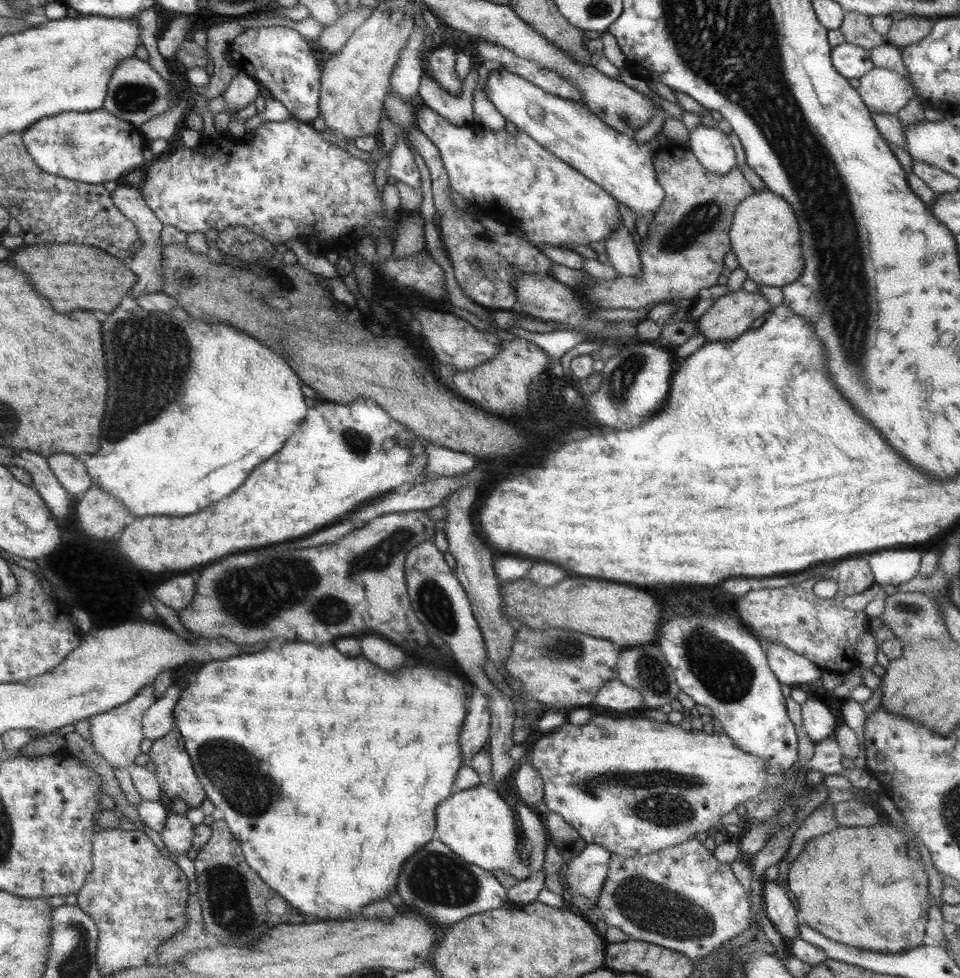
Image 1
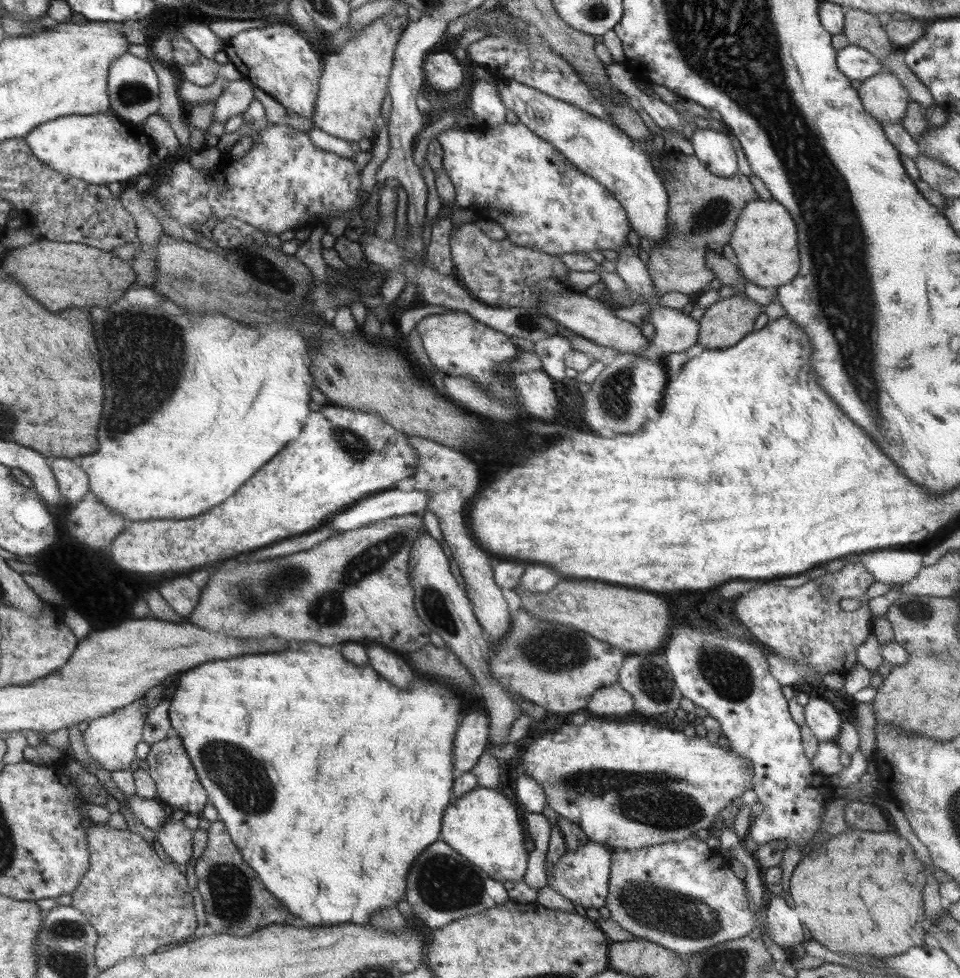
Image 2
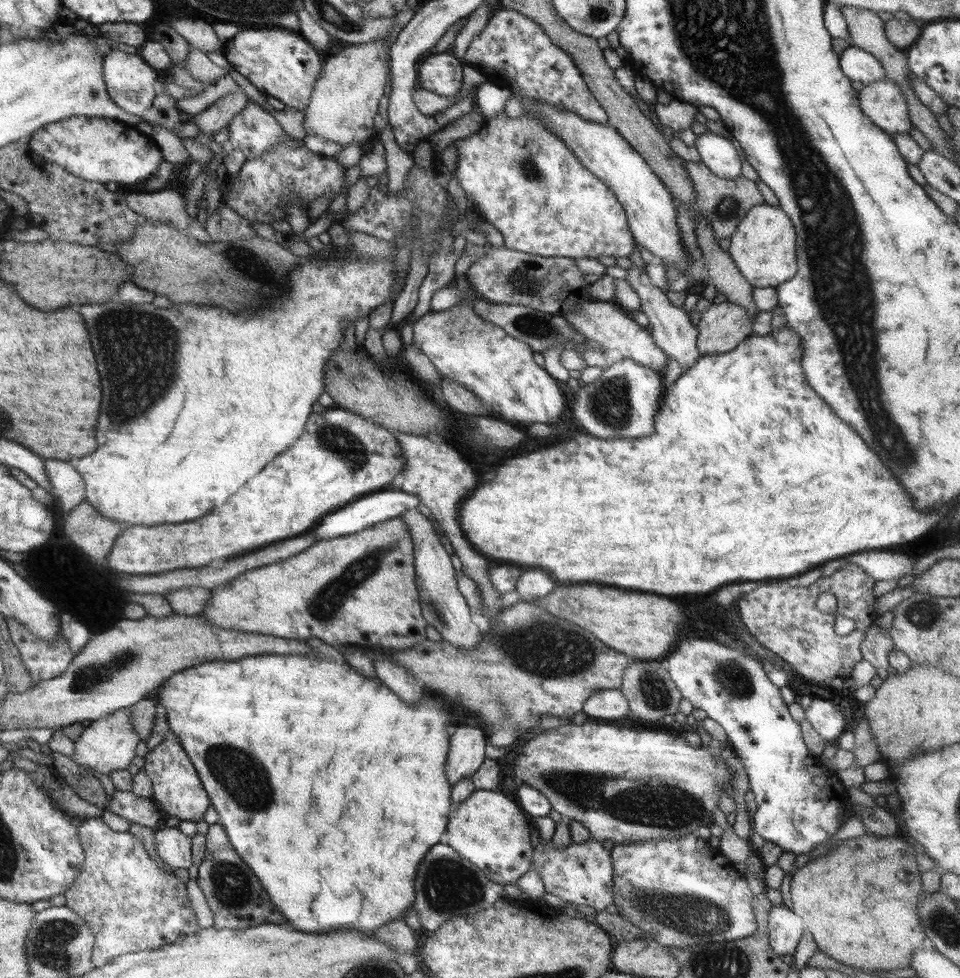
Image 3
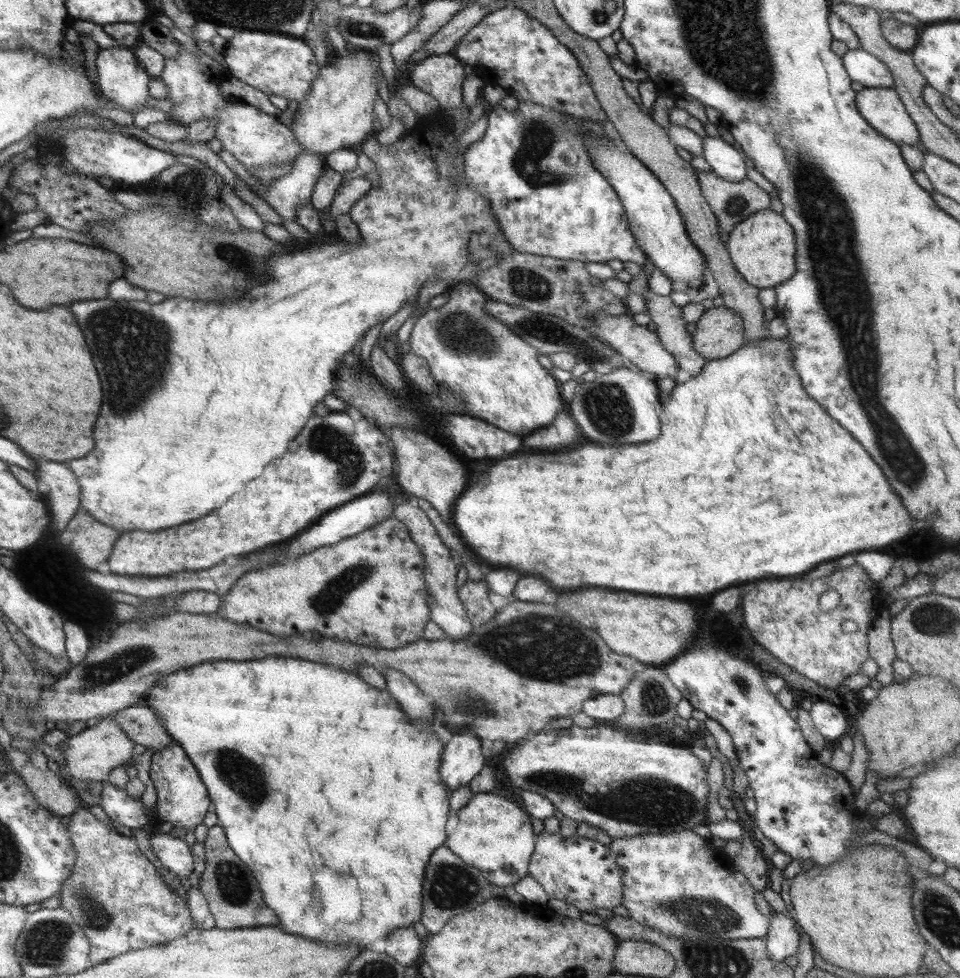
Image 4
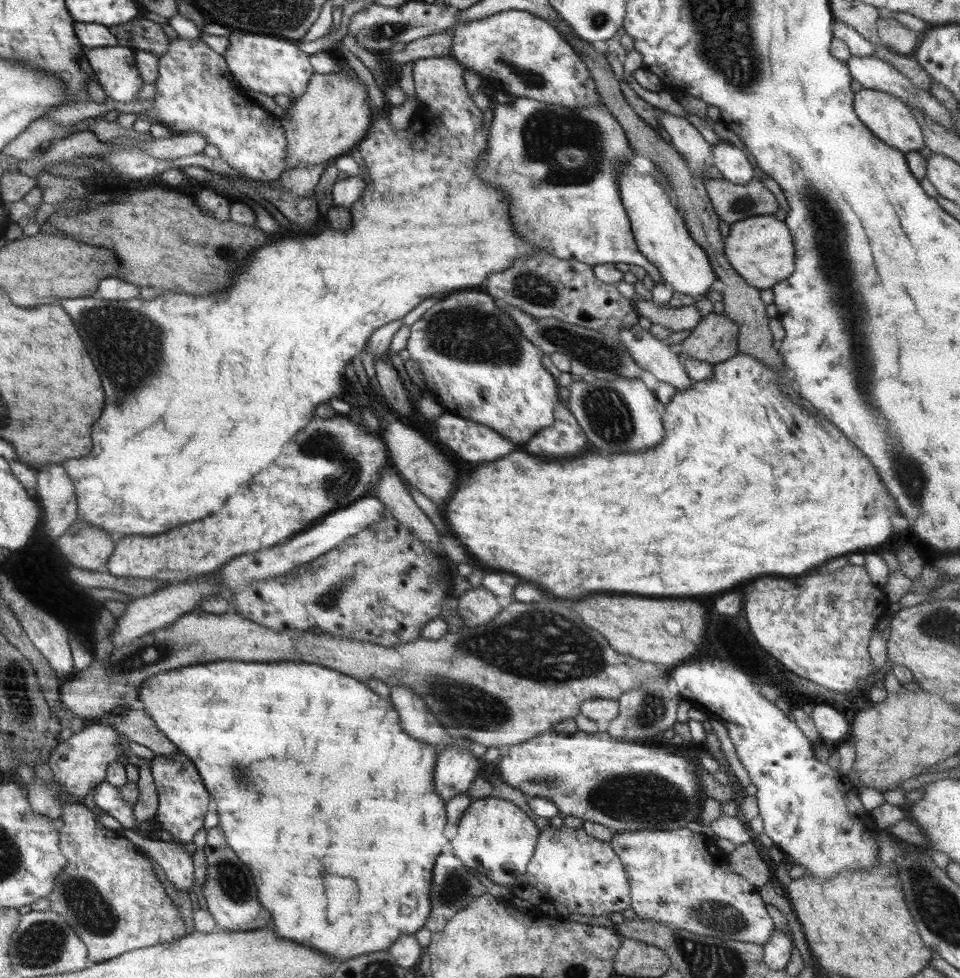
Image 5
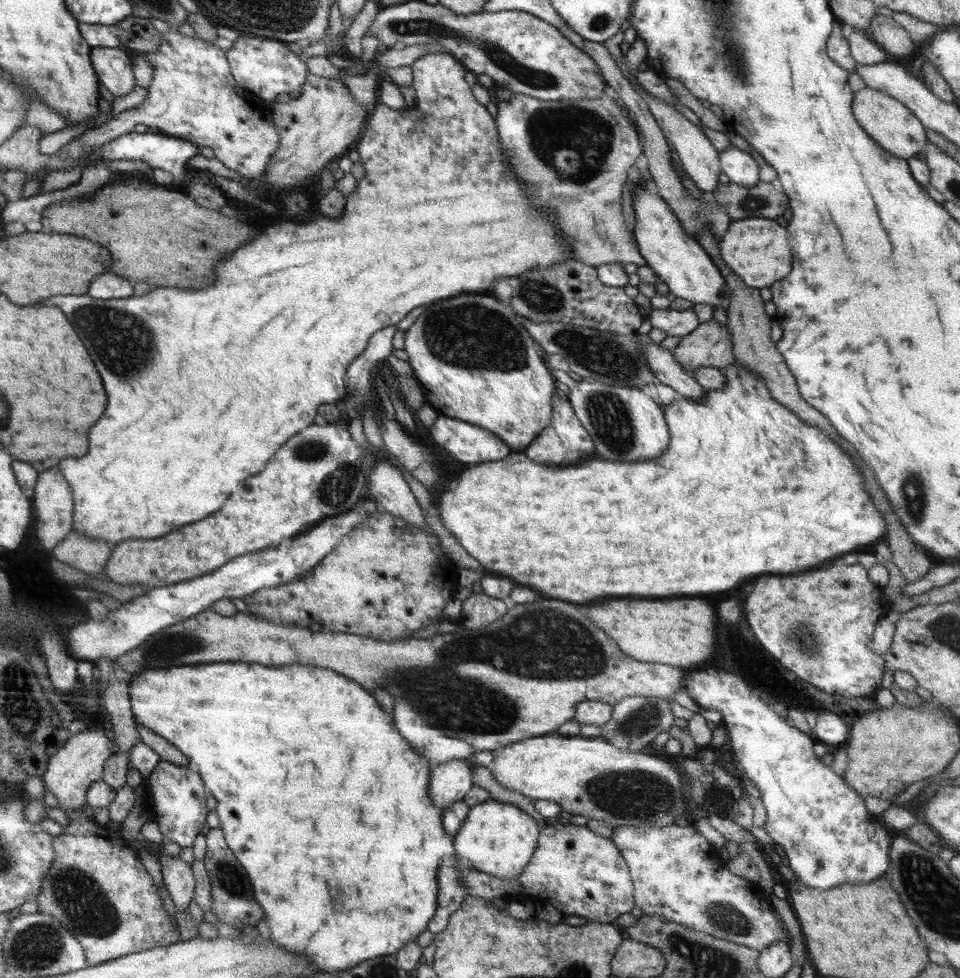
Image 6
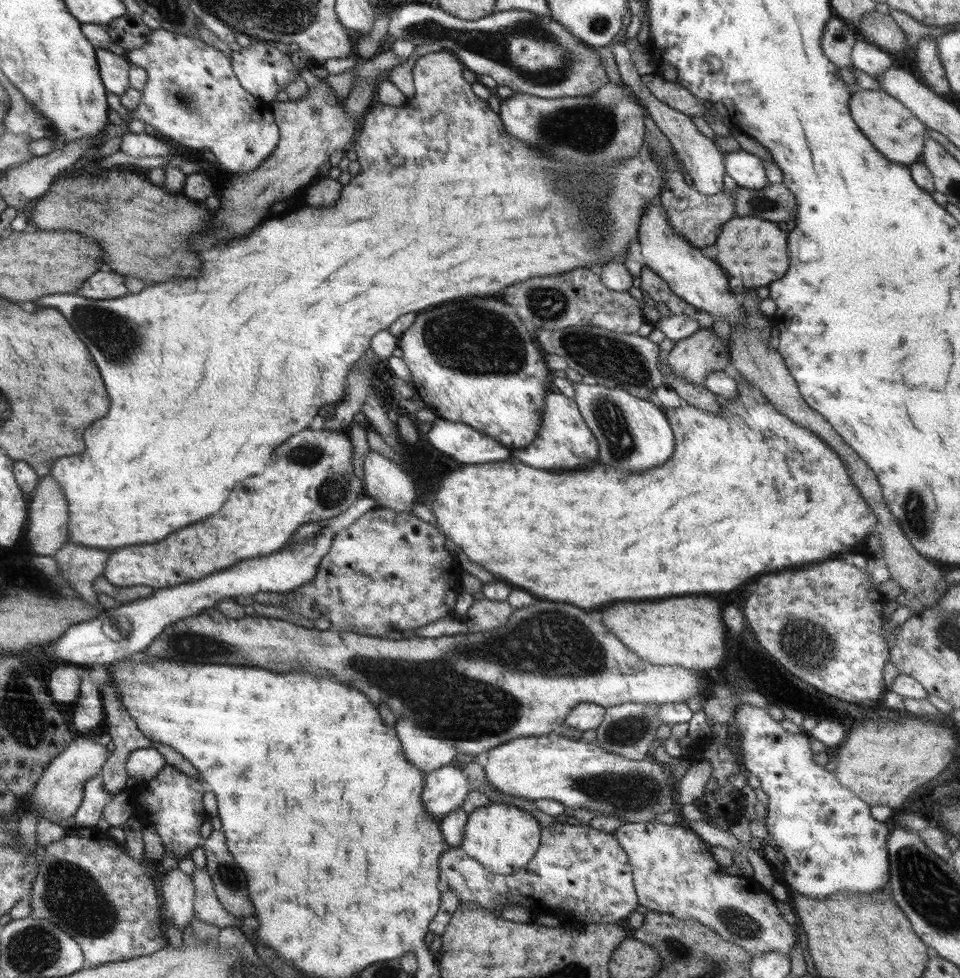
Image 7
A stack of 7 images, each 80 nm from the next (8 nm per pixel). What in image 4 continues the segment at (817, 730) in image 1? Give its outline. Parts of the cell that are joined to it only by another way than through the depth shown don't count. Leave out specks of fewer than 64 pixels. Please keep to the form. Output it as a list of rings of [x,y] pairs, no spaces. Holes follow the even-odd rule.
[[[814,702],[809,710],[815,728],[828,740],[836,740],[852,733],[845,714],[828,702]]]

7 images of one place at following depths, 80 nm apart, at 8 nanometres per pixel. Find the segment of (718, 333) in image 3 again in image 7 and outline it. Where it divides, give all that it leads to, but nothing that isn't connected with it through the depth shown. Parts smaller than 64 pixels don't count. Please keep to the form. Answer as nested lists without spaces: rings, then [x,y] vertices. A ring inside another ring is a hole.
[[[704,328],[688,338],[676,341],[676,346],[663,362],[672,374],[704,386],[705,376],[710,372],[724,371],[731,363],[731,354],[714,333],[713,328]]]

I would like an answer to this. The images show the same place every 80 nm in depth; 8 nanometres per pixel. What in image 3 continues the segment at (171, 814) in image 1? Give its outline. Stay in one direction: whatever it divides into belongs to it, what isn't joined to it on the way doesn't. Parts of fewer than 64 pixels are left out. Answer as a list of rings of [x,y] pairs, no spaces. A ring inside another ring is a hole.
[[[167,823],[162,830],[156,831],[155,844],[160,858],[174,870],[188,870],[193,865],[191,838],[177,825]]]

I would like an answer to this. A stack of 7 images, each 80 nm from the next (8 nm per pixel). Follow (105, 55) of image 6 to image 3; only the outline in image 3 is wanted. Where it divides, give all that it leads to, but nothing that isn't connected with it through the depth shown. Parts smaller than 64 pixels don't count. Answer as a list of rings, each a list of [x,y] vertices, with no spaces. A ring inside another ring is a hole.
[[[117,48],[107,50],[105,62],[103,62],[103,74],[106,78],[108,93],[124,112],[141,117],[146,110],[150,110],[161,74],[140,54],[128,54]]]

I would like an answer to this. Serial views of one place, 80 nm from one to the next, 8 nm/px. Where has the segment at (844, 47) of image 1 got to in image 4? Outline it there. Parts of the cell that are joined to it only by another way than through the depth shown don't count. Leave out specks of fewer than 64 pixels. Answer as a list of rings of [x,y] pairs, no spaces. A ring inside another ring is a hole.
[[[848,49],[848,52],[841,56],[843,67],[848,76],[854,82],[860,82],[866,88],[893,88],[895,90],[894,79],[890,69],[879,58],[862,49]]]

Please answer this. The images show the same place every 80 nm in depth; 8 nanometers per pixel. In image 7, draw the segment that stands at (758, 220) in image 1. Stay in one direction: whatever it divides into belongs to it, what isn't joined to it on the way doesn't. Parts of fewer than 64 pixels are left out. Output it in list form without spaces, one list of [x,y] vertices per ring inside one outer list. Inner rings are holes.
[[[734,216],[723,224],[715,244],[718,254],[714,260],[728,276],[742,278],[746,289],[768,286],[770,282],[780,280],[788,270],[786,232],[782,232],[774,222],[766,222],[766,219]]]

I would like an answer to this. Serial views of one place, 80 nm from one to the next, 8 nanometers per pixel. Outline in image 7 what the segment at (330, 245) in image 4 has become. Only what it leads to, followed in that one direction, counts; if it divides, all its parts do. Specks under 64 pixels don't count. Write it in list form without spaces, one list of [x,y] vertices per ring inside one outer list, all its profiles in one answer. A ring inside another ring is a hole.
[[[450,51],[427,53],[415,60],[413,66],[415,91],[404,105],[388,106],[376,102],[374,106],[368,108],[363,115],[361,132],[358,133],[352,147],[358,156],[361,171],[352,177],[348,186],[342,187],[336,204],[328,208],[305,205],[299,210],[287,212],[284,217],[272,216],[263,222],[262,226],[258,226],[254,234],[236,237],[222,244],[218,258],[202,260],[201,272],[191,278],[159,282],[144,287],[140,293],[129,292],[126,296],[110,300],[92,300],[84,296],[74,296],[74,294],[50,294],[30,304],[32,310],[42,306],[54,306],[62,310],[62,314],[66,314],[66,318],[70,318],[74,326],[78,326],[78,334],[86,338],[86,346],[90,346],[90,354],[94,354],[94,362],[98,364],[108,396],[114,398],[114,406],[110,406],[102,422],[94,422],[94,428],[86,430],[86,442],[90,442],[90,446],[86,446],[86,454],[80,456],[80,462],[76,462],[76,456],[68,456],[68,458],[60,458],[58,466],[51,469],[50,476],[56,478],[56,482],[60,484],[68,498],[68,541],[86,542],[86,546],[98,546],[102,550],[114,550],[130,544],[154,544],[184,526],[190,526],[194,522],[200,522],[206,516],[216,514],[222,508],[222,504],[228,500],[228,494],[232,492],[236,482],[252,474],[260,474],[266,468],[276,446],[288,441],[296,432],[308,428],[308,424],[318,414],[316,408],[323,407],[324,404],[336,405],[342,402],[348,372],[352,372],[354,364],[368,354],[372,338],[381,330],[390,328],[390,325],[400,316],[409,312],[420,313],[428,308],[466,297],[499,298],[507,286],[537,276],[562,274],[582,266],[600,274],[600,268],[607,262],[620,259],[624,262],[630,240],[638,236],[639,218],[648,205],[660,202],[659,192],[663,189],[662,185],[667,175],[661,168],[663,165],[661,160],[649,152],[644,156],[637,154],[627,160],[621,160],[614,166],[610,166],[610,169],[608,166],[602,166],[606,172],[604,176],[610,174],[610,186],[607,188],[608,204],[604,204],[604,210],[597,210],[600,212],[597,216],[602,216],[600,218],[602,221],[582,220],[580,218],[584,216],[580,214],[582,210],[578,210],[578,206],[574,206],[574,202],[568,196],[552,190],[556,184],[554,180],[558,180],[562,174],[562,166],[546,158],[554,154],[545,154],[545,152],[542,154],[538,152],[539,148],[526,145],[518,141],[518,138],[510,136],[503,128],[500,115],[490,108],[486,100],[480,99],[472,91],[471,84],[463,77],[463,69],[464,66],[459,58]]]

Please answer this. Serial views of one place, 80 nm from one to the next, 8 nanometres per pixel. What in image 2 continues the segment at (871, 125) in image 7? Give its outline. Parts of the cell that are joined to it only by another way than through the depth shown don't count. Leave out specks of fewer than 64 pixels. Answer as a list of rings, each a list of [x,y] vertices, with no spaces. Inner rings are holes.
[[[886,70],[867,78],[857,91],[863,107],[881,124],[902,124],[908,103],[912,101],[900,79]]]

